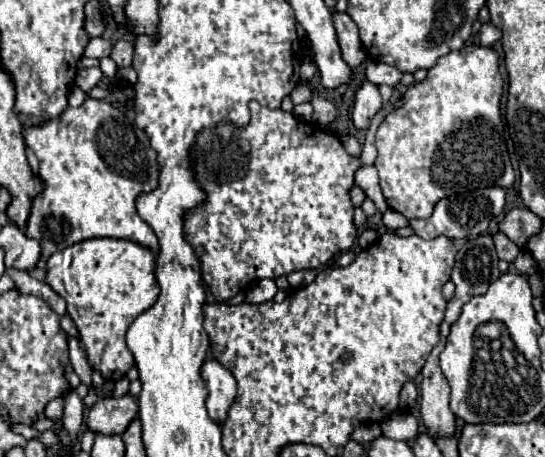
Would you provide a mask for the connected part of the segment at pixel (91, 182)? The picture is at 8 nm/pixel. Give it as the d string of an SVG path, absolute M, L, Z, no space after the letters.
M86 98L82 106L78 108L68 106L58 118L52 118L44 124L30 124L30 126L24 124L22 138L26 146L34 150L42 167L44 166L44 173L40 175L44 182L44 190L34 198L28 224L24 230L28 238L34 238L42 244L44 258L76 242L102 236L126 238L142 246L148 246L152 252L158 252L156 234L152 232L152 228L148 228L148 224L144 224L134 206L134 200L140 192L150 192L156 188L158 182L156 152L150 148L146 134L134 126L132 114L122 114L118 108L110 106L104 100Z

